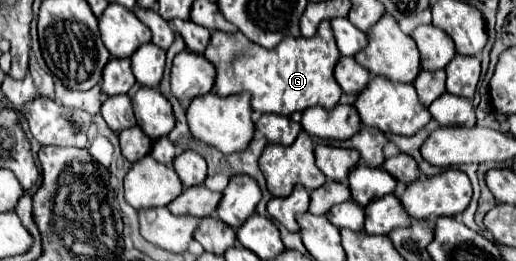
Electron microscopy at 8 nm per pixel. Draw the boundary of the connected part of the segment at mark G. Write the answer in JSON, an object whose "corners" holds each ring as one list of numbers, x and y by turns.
{"corners":[[321,21,315,37,287,37,275,49,261,49,253,45,243,33,213,31,211,41,203,53,217,69,215,93,221,97,241,91,251,93,251,107,255,113,291,115,313,105,333,109,341,97,341,87,333,77,335,63,339,61,339,49,335,45,329,21]]}

